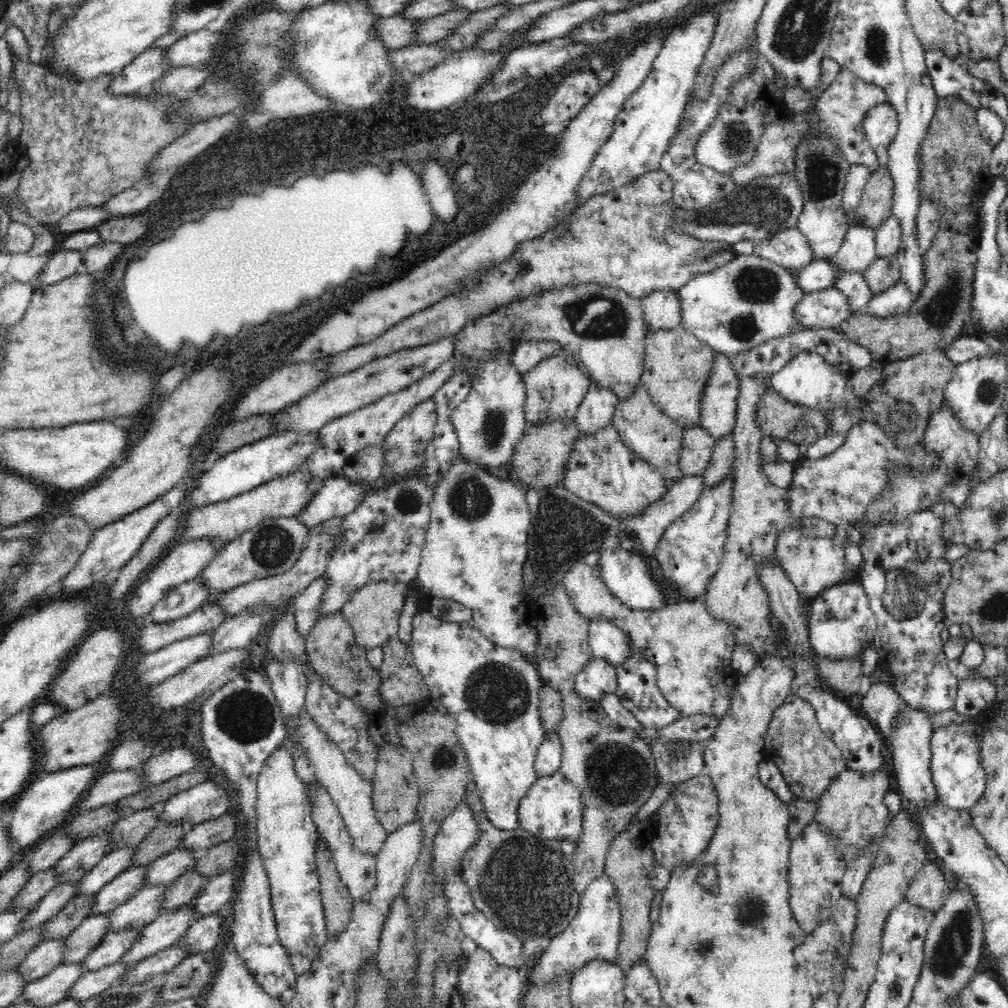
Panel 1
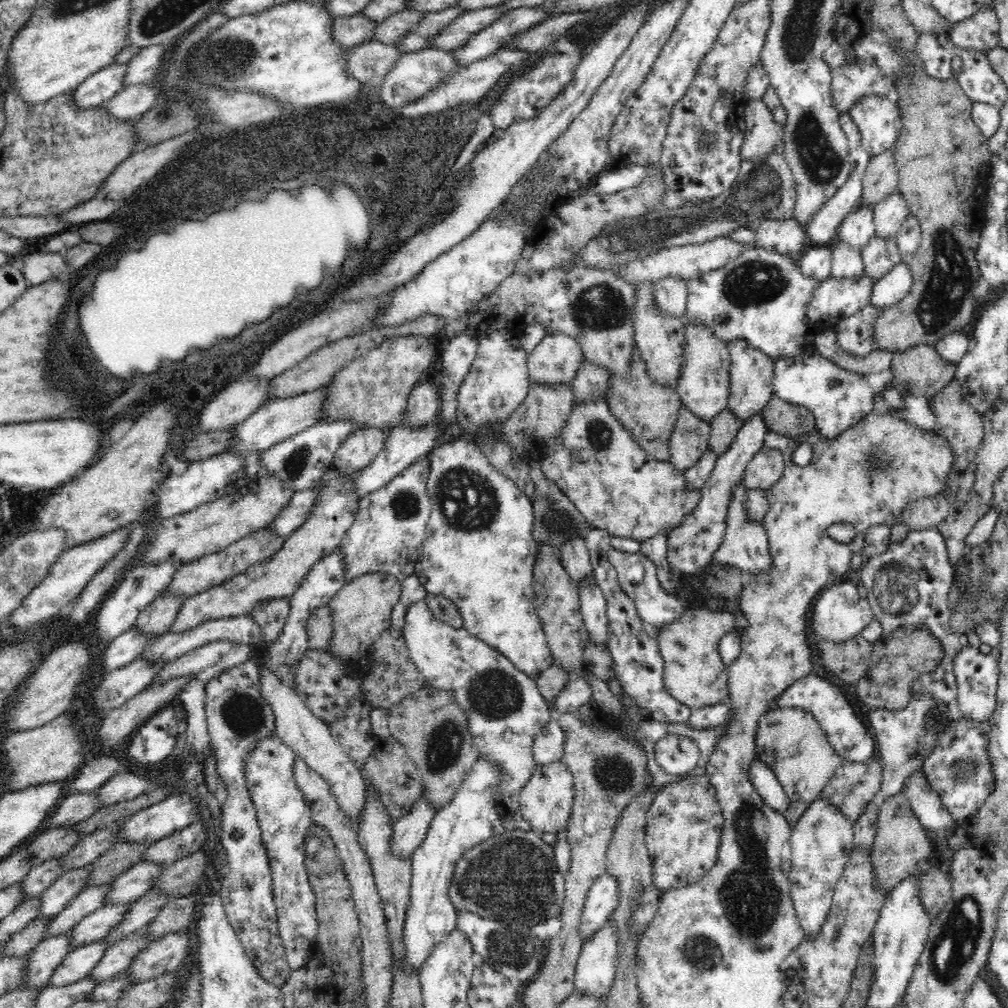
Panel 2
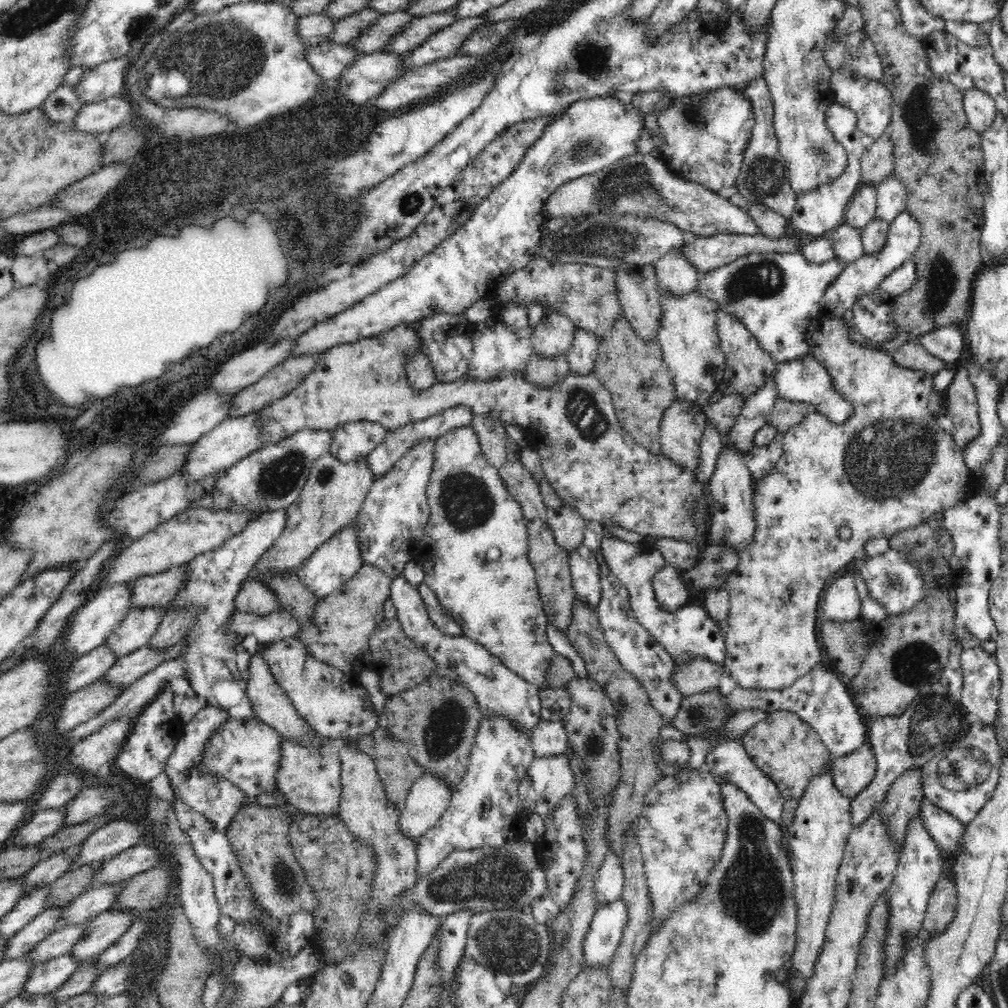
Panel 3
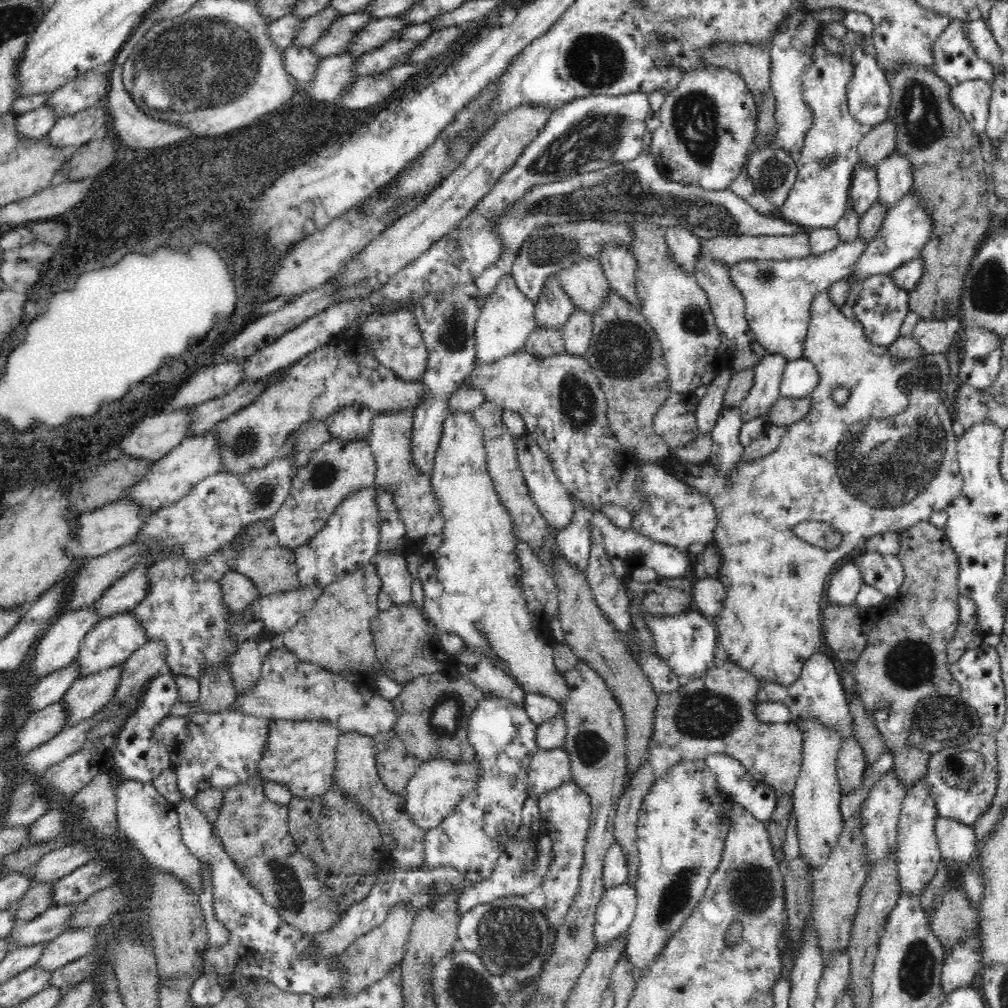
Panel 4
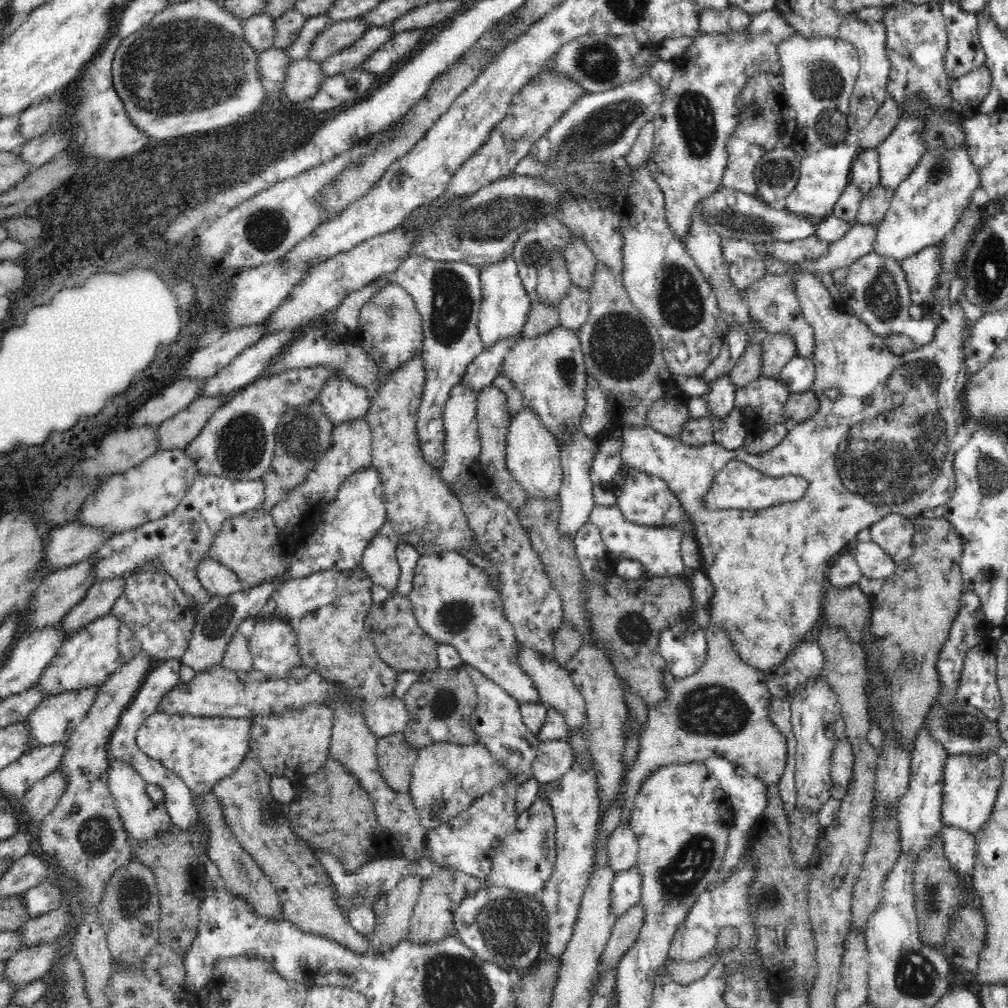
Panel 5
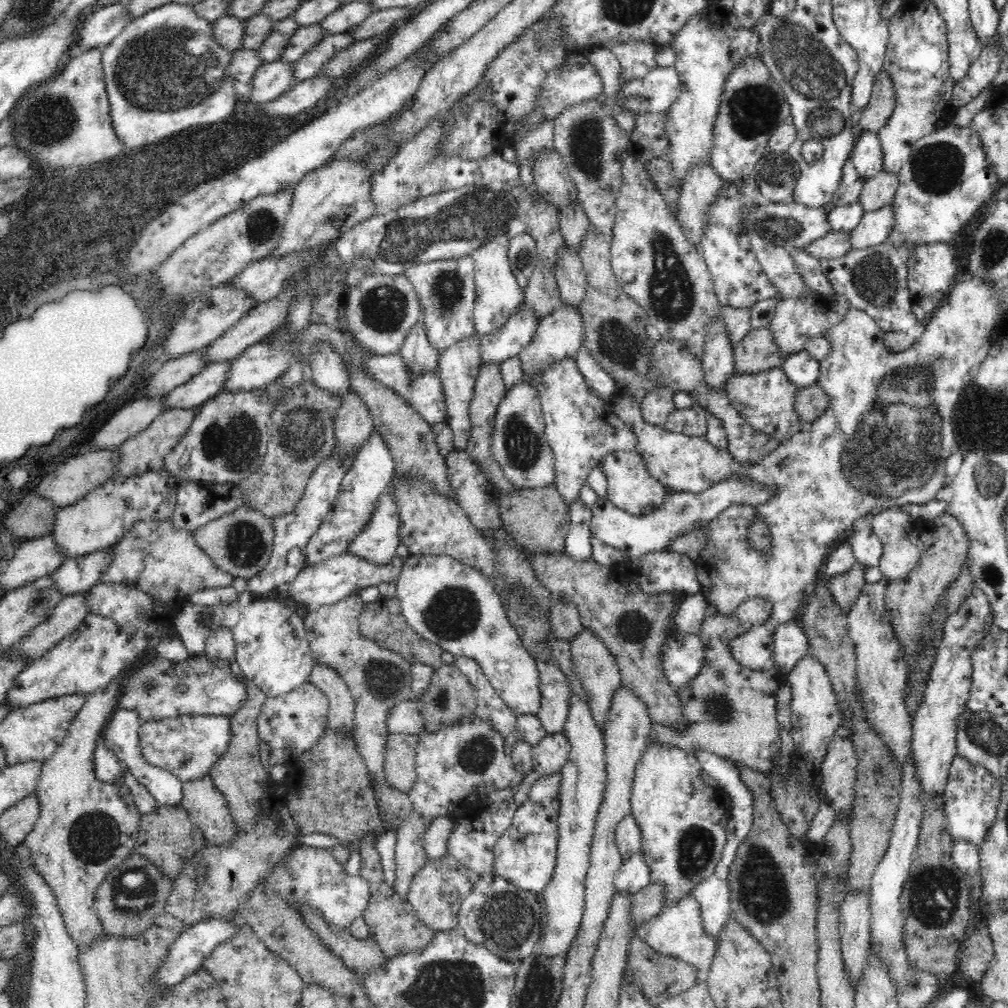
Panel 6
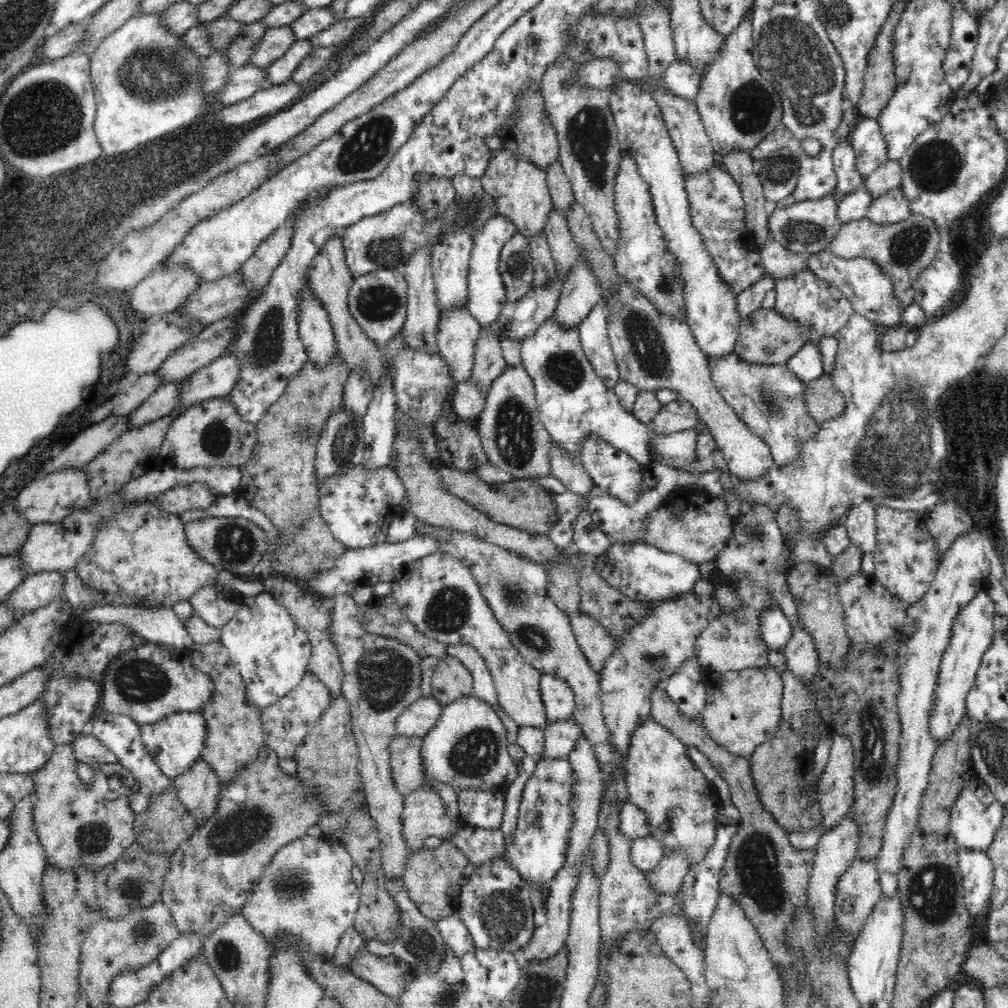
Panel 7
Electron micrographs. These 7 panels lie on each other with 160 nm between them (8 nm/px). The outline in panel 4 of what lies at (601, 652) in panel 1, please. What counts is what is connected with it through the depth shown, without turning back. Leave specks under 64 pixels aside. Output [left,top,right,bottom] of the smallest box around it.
[557,497,593,572]

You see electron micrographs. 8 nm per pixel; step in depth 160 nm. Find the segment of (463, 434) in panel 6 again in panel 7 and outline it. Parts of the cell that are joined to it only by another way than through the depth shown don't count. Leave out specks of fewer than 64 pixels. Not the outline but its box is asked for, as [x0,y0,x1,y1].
[437,305,481,384]

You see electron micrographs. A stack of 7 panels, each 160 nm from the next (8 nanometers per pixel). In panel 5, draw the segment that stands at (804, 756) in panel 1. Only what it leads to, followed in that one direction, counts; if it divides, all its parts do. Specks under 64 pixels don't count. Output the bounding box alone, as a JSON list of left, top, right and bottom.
[619,623,787,823]

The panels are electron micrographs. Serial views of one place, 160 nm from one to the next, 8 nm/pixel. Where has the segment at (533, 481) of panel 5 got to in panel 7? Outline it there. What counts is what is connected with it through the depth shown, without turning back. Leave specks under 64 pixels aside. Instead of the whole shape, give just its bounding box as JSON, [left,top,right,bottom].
[477,365,552,480]

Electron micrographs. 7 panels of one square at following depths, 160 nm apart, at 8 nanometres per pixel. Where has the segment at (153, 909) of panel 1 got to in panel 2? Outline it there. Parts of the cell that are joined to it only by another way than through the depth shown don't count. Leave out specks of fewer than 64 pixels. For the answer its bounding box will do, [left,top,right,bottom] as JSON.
[69,904,130,950]

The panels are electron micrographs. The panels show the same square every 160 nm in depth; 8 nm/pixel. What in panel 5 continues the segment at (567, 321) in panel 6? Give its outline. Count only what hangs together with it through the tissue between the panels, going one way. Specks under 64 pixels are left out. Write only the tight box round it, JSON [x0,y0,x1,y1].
[500,325,587,445]

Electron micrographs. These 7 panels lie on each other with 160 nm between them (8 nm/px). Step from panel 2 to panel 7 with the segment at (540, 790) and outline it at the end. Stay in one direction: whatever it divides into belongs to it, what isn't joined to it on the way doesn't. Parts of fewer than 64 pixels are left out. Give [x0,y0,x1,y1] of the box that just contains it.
[541,716,583,759]

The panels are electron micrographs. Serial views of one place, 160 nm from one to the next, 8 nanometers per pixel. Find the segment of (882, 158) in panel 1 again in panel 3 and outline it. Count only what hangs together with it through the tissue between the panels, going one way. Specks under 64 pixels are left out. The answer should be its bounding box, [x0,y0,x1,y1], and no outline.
[830,71,892,140]

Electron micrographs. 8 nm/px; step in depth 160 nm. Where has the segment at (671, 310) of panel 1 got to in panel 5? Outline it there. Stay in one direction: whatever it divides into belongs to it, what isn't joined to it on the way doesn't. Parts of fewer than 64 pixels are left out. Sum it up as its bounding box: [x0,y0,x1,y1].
[645,8,798,242]

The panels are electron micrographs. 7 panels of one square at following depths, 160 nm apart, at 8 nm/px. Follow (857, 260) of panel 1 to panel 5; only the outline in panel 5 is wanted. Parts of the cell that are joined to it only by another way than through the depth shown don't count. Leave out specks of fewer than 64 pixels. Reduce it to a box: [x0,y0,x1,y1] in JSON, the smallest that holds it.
[850,149,880,195]

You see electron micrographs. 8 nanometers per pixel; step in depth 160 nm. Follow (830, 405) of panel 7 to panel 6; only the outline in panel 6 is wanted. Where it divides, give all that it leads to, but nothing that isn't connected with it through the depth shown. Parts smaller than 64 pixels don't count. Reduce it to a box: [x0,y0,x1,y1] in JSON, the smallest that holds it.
[795,383,829,427]

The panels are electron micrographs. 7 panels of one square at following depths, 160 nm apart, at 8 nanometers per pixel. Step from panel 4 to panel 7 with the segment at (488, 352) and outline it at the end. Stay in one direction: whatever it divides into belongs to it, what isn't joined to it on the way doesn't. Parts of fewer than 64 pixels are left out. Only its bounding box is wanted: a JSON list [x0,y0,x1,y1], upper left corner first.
[467,213,518,327]

